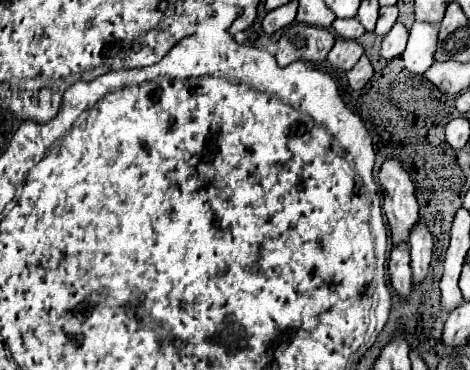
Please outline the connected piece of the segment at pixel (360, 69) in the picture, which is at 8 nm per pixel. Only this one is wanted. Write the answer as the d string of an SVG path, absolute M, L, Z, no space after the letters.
M362 56L360 62L352 70L348 70L348 82L350 82L352 90L362 90L364 84L372 78L372 74L374 74L374 70L372 70L370 60L366 56Z

